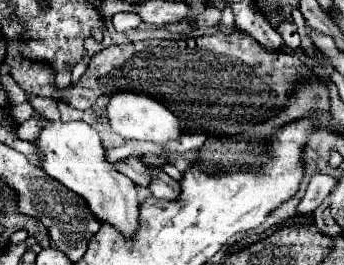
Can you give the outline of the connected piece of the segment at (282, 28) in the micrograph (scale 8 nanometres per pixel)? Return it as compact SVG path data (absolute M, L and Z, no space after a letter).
M287 19L279 21L277 33L283 37L283 41L285 41L287 47L291 47L291 49L297 49L299 47L299 33L297 33L297 25L295 23L291 23Z

